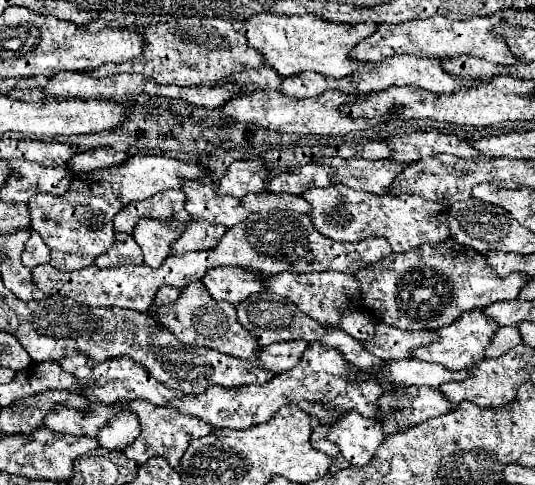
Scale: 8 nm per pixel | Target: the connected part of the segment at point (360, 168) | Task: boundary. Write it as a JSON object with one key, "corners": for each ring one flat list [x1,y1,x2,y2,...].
{"corners":[[329,159,329,165,335,167,335,183,343,183,357,191,367,191,373,195,387,195,395,177,407,167,405,163,395,163,393,159,383,161,365,161,365,159]]}

